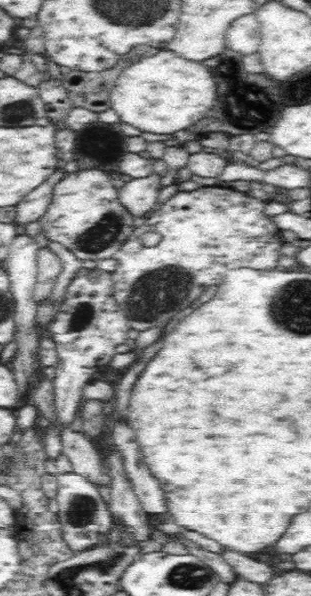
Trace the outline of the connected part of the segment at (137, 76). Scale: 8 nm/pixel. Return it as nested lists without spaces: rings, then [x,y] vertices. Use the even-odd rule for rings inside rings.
[[[159,49],[151,58],[137,58],[125,66],[110,90],[109,106],[119,116],[119,123],[129,124],[145,136],[177,134],[205,118],[216,99],[215,86],[202,63],[180,59],[174,52]]]

